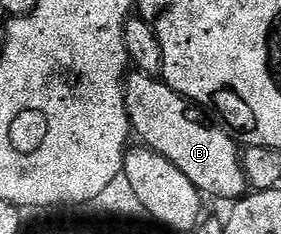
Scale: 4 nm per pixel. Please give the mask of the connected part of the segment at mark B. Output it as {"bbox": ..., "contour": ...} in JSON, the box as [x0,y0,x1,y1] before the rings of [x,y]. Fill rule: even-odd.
{"bbox":[126,72,248,200],"contour":[[[141,72],[131,73],[126,80],[126,107],[133,133],[137,137],[139,134],[149,149],[172,160],[172,164],[176,164],[176,168],[180,168],[180,172],[184,172],[184,176],[188,176],[188,180],[192,180],[192,184],[197,190],[201,190],[203,195],[210,197],[211,194],[214,198],[237,200],[247,193],[248,185],[242,167],[239,143],[221,125],[206,126],[205,120],[202,119],[203,111],[189,98],[177,94],[161,77]]]}

